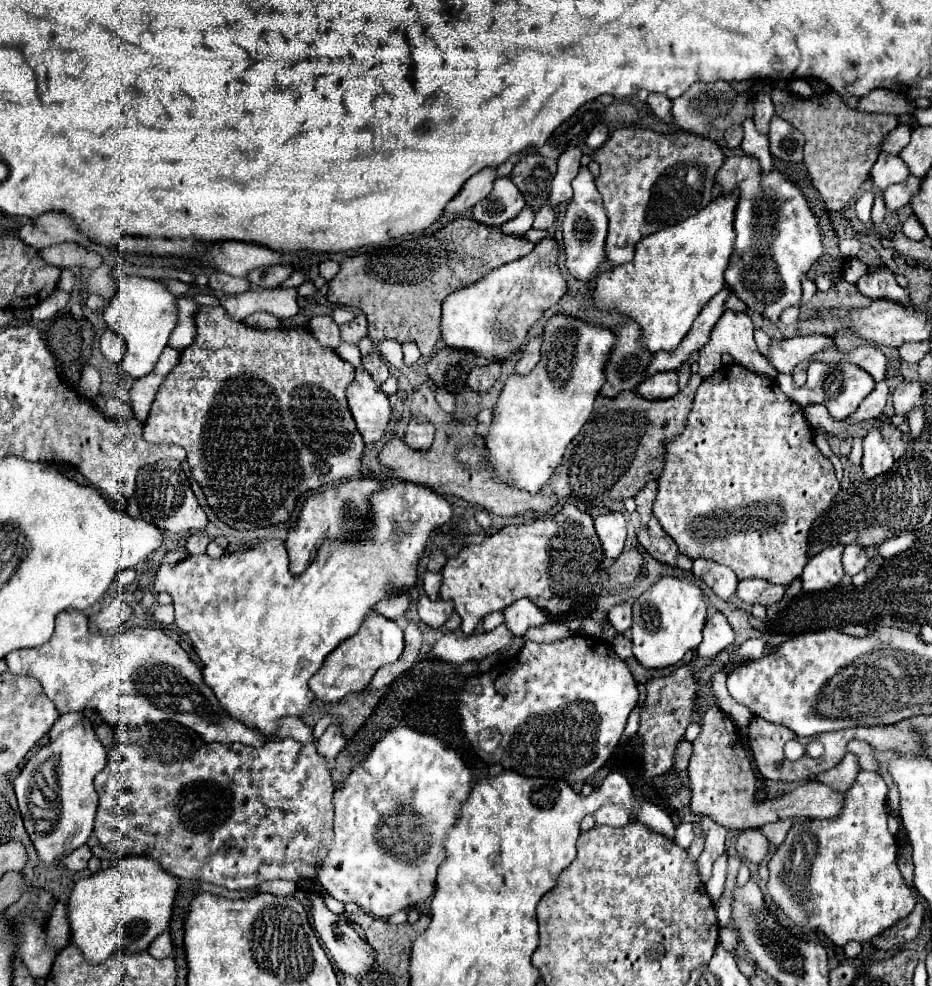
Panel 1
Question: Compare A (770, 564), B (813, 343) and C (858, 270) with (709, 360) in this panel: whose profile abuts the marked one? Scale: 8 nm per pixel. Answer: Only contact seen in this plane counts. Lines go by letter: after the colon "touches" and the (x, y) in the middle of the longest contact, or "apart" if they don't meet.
A: touches (753, 371)
B: touches (771, 364)
C: apart

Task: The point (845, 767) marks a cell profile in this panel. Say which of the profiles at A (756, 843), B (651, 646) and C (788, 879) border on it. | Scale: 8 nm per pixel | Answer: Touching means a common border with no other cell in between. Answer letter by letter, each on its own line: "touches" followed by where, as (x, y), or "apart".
A: apart
B: apart
C: touches (852, 783)

